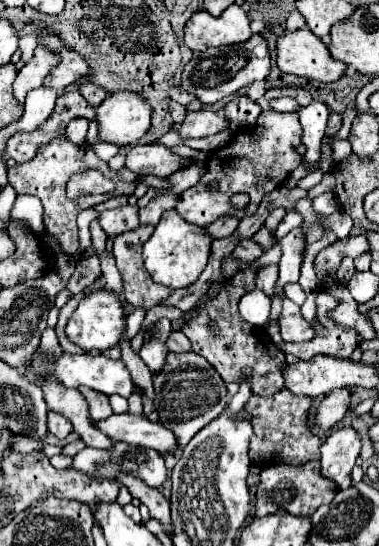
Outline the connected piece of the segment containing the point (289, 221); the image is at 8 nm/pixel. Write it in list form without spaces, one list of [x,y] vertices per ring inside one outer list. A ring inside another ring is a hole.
[[[287,212],[285,218],[279,224],[276,232],[274,233],[277,240],[283,238],[285,234],[288,234],[293,228],[296,228],[303,222],[302,216],[297,212]]]

